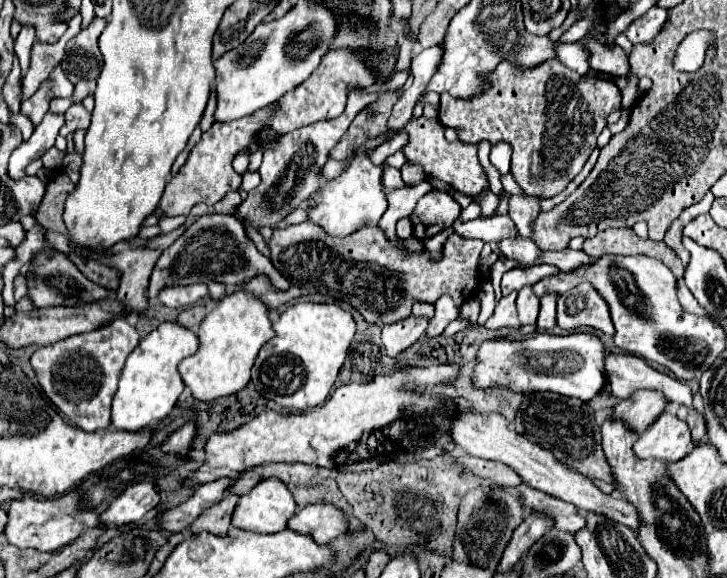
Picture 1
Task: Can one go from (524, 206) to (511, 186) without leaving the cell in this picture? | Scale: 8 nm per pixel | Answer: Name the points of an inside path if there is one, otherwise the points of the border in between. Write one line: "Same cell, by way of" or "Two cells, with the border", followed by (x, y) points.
Two cells, with the border (510, 196), (527, 196)

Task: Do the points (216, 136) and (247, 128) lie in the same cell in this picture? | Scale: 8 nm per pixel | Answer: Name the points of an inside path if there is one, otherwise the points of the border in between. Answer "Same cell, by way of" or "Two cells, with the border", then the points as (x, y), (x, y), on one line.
Same cell, by way of (232, 137), (239, 133), (247, 130)

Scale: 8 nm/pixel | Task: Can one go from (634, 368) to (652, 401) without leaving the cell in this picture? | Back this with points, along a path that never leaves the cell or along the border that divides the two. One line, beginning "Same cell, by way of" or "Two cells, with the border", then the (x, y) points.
Two cells, with the border (617, 400), (628, 399), (635, 391), (650, 389), (655, 391), (662, 391), (662, 394), (665, 394), (665, 397), (670, 402)

